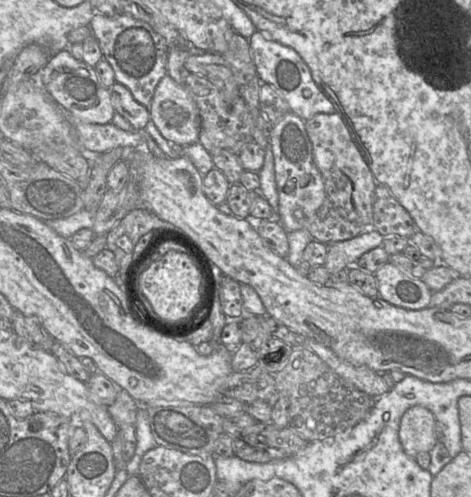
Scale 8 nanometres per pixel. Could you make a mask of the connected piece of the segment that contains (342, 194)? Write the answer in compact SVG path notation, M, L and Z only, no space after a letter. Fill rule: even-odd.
M337 111L315 114L304 125L312 144L314 164L324 183L325 197L343 218L362 225L365 230L373 228L375 178L352 130Z

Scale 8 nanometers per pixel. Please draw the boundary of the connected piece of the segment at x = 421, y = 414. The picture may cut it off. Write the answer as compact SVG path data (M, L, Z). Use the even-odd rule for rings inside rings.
M421 406L407 409L400 420L399 441L411 458L421 452L430 452L437 442L433 413Z

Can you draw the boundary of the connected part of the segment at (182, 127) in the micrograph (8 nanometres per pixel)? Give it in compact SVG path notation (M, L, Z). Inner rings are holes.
M168 74L157 84L149 112L150 119L170 143L186 146L198 142L197 104L186 86L176 83Z

